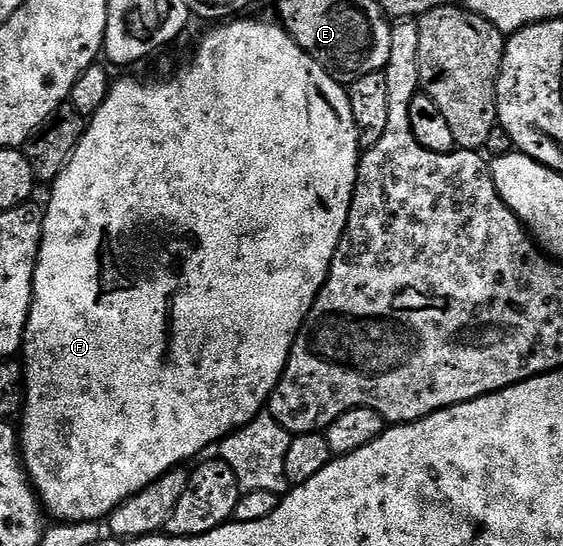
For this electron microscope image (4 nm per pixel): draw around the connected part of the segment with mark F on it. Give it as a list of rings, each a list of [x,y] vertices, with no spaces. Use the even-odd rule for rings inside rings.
[[[236,17],[231,21],[224,21],[213,26],[216,28],[197,45],[196,56],[189,61],[188,67],[182,68],[177,75],[172,75],[169,79],[162,80],[161,83],[139,83],[136,79],[117,78],[108,88],[108,96],[106,101],[102,101],[102,109],[93,113],[87,120],[84,136],[80,138],[76,152],[68,158],[68,163],[56,176],[55,183],[51,184],[52,196],[48,199],[48,208],[43,208],[42,211],[44,232],[40,238],[40,252],[36,258],[36,268],[32,278],[32,304],[28,310],[22,344],[24,382],[22,384],[22,414],[19,416],[20,423],[18,422],[18,447],[22,452],[22,467],[30,480],[31,490],[38,496],[43,510],[49,516],[53,515],[53,520],[65,523],[91,523],[103,520],[111,515],[113,509],[123,499],[137,495],[141,489],[149,487],[154,480],[160,479],[168,471],[184,465],[187,459],[195,460],[197,458],[195,455],[203,447],[208,447],[211,443],[219,444],[225,436],[261,414],[265,410],[268,398],[272,396],[276,382],[284,373],[284,367],[288,363],[288,354],[292,348],[292,340],[296,338],[296,332],[304,323],[308,310],[314,305],[316,295],[324,287],[332,258],[338,249],[340,239],[344,236],[362,154],[360,134],[354,125],[354,113],[350,109],[345,84],[332,72],[327,71],[322,65],[318,65],[318,61],[314,61],[314,57],[307,55],[284,32],[284,28],[280,26],[279,22],[259,23],[256,19],[244,18],[248,17]]]

